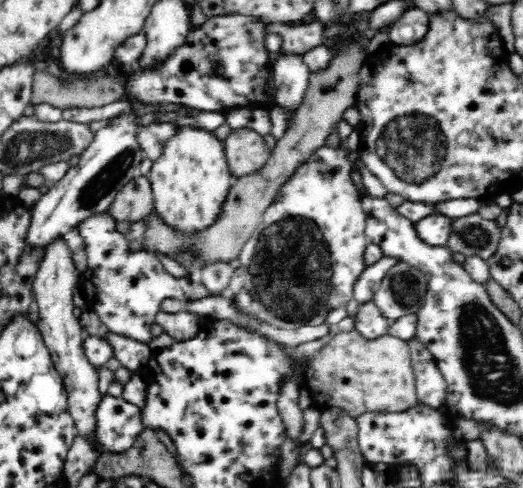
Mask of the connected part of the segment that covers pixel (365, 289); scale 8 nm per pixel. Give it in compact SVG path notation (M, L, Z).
M384 255L379 261L367 266L355 282L353 299L360 304L371 302L386 273L399 262L401 258Z

